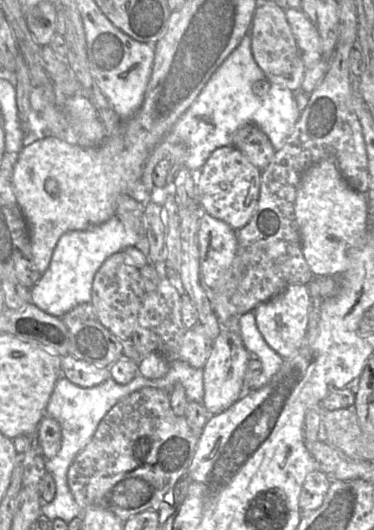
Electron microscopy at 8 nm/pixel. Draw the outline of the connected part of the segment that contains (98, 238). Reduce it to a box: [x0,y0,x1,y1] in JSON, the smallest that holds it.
[30,217,150,317]

